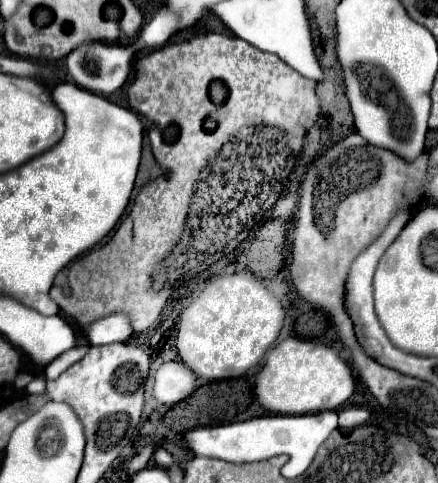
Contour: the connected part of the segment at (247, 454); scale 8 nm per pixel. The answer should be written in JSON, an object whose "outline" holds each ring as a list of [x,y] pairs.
{"outline":[[[322,411],[314,415],[266,415],[218,427],[196,427],[186,433],[186,443],[196,457],[216,457],[230,463],[252,463],[282,453],[288,457],[304,457],[312,463],[318,447],[336,427],[336,411]]]}

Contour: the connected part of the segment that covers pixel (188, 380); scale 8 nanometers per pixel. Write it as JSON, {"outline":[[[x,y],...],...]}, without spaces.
{"outline":[[[164,363],[154,375],[154,397],[164,405],[176,405],[196,389],[196,375],[184,363]]]}

